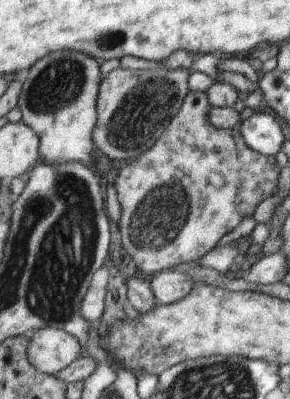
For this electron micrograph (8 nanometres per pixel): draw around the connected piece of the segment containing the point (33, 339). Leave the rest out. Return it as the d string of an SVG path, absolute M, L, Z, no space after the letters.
M45 328L29 337L28 360L44 374L57 376L81 357L76 337L59 328Z

